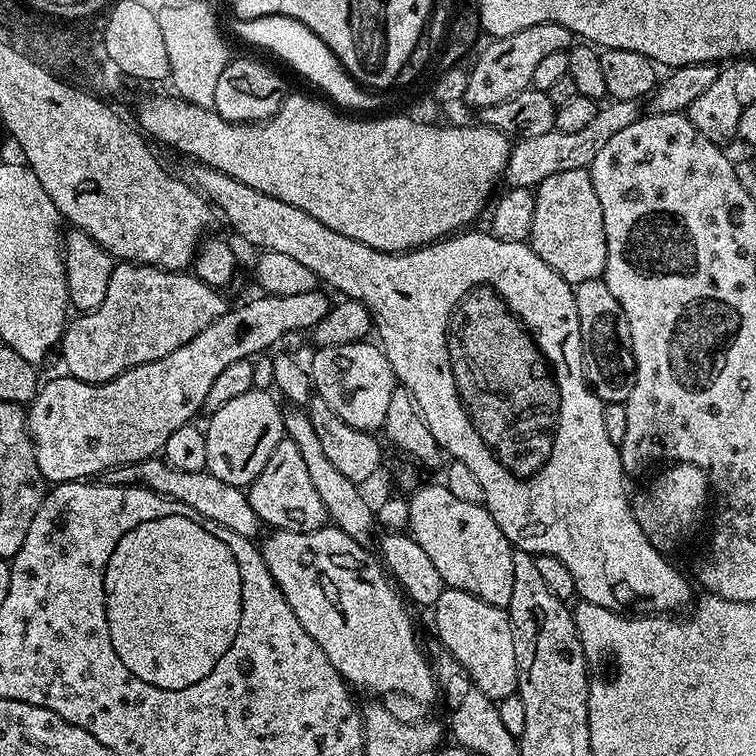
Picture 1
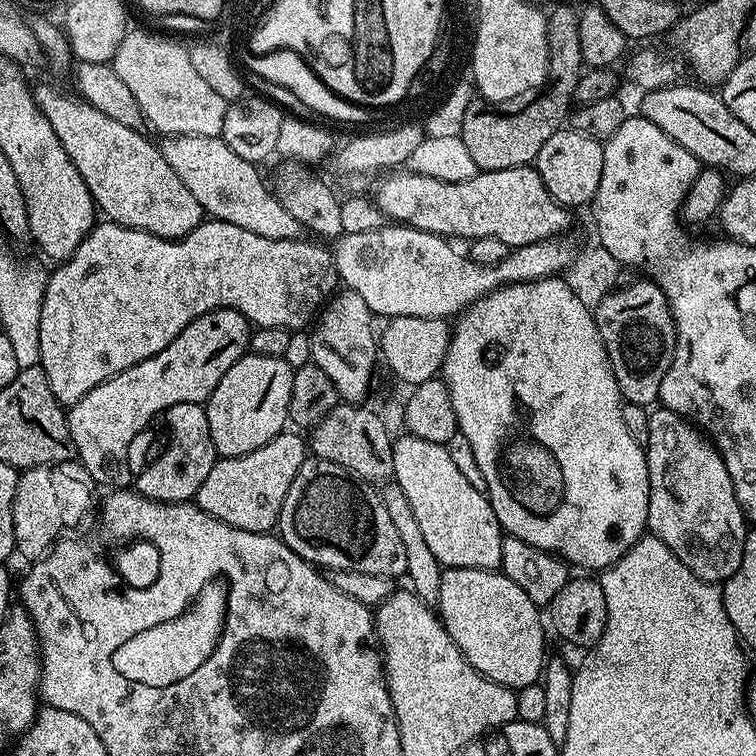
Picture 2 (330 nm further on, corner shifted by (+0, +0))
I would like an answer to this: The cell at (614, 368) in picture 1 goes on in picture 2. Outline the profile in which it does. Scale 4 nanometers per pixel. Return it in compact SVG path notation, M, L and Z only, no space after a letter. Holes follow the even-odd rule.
M648 280L610 291L598 302L594 315L621 397L629 404L652 406L659 401L662 378L674 358L676 327L666 294L659 284Z

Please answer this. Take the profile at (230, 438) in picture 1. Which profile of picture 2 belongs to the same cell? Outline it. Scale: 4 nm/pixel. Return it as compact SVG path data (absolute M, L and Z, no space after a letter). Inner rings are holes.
M246 354L226 374L222 374L222 382L210 394L206 401L206 411L210 422L210 438L216 447L217 457L241 456L250 454L266 442L270 442L280 432L285 431L289 423L288 407L290 406L290 390L292 389L293 368L283 358L266 358Z

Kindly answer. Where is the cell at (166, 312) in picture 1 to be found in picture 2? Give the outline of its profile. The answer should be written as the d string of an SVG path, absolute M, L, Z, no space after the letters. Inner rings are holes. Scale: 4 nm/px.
M211 218L205 219L197 228L190 230L190 234L186 234L180 240L158 238L149 232L127 228L121 224L111 222L97 223L96 227L82 242L82 246L78 246L78 250L74 250L74 254L70 259L63 261L59 266L53 267L56 269L53 272L51 270L50 275L47 277L44 301L41 304L41 326L38 330L38 342L40 343L40 362L38 366L46 374L46 382L50 382L50 390L54 394L54 398L62 406L76 404L82 398L86 398L86 394L90 394L90 390L94 390L94 386L106 382L114 374L118 374L154 354L158 354L158 350L166 350L166 346L170 346L170 342L174 342L174 338L178 338L178 334L182 334L182 330L186 330L186 326L190 326L190 322L194 322L194 318L198 318L207 312L213 312L216 308L238 310L246 317L249 325L258 328L262 326L278 326L289 330L307 329L317 319L320 309L324 307L329 297L337 291L338 277L336 275L336 264L332 261L331 251L327 247L323 248L322 245L324 244L317 242L315 239L304 239L279 240L278 238L261 238L259 234L253 234L251 230L242 230L242 226L234 226L230 222L222 222Z

